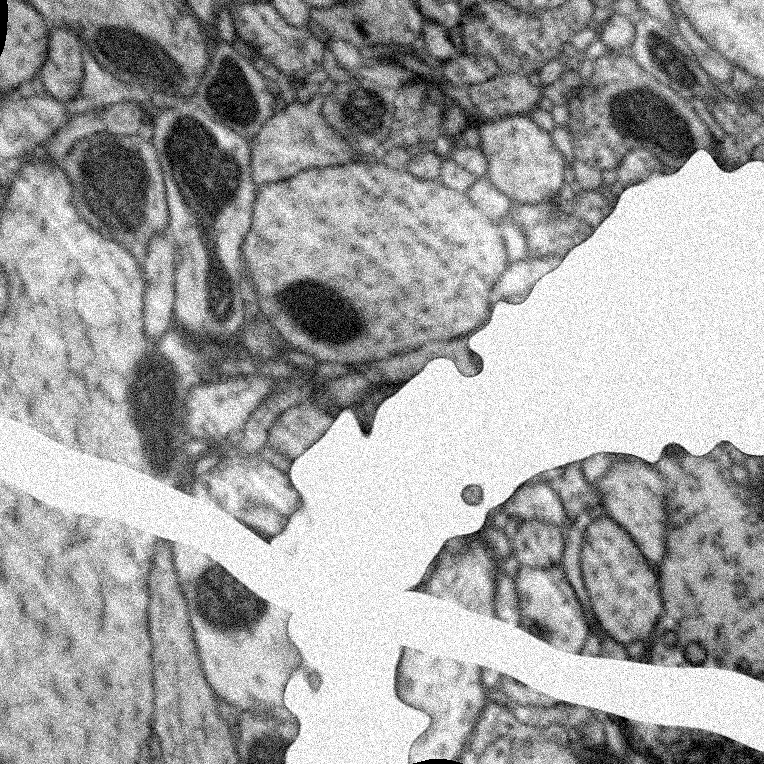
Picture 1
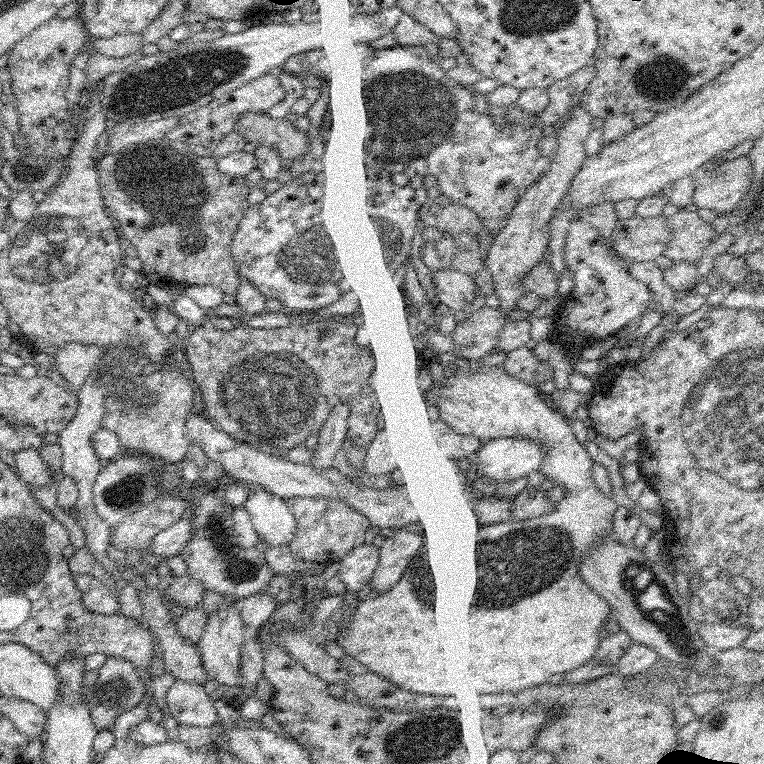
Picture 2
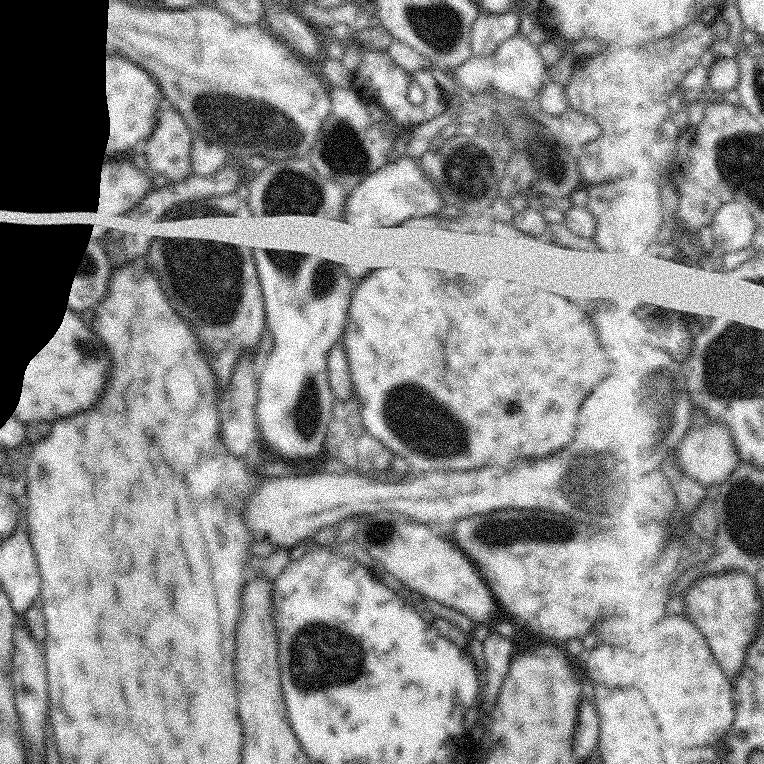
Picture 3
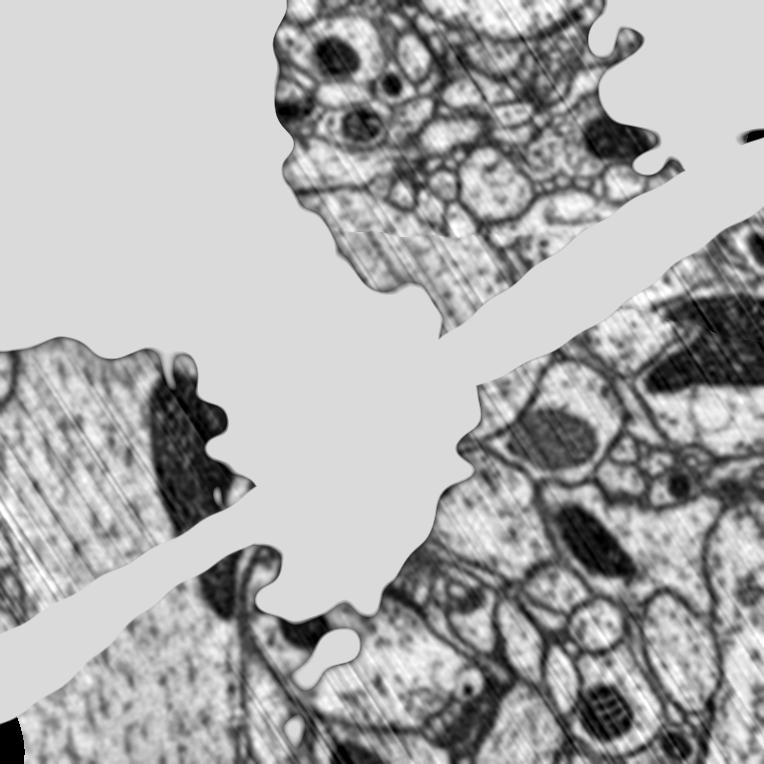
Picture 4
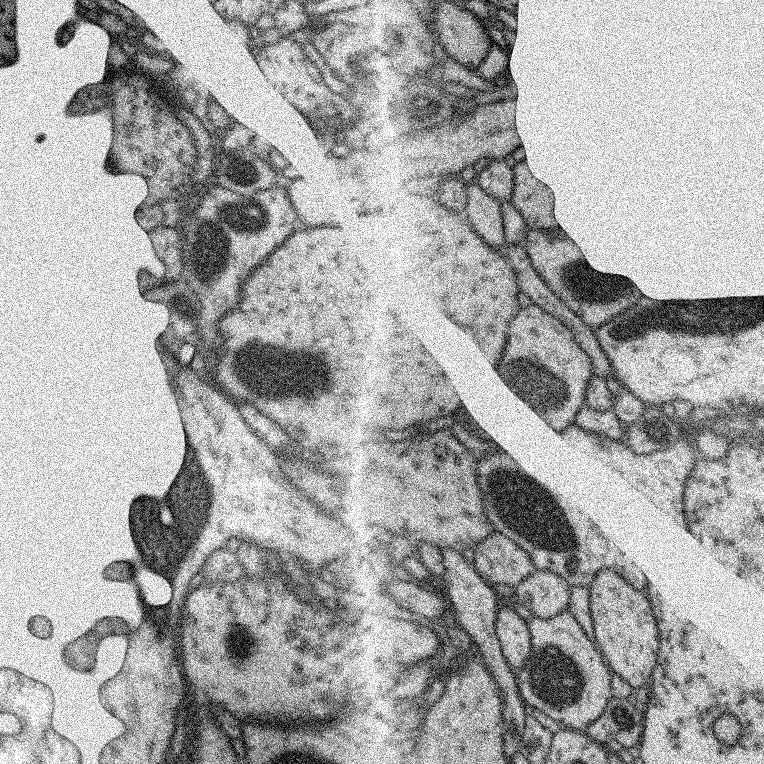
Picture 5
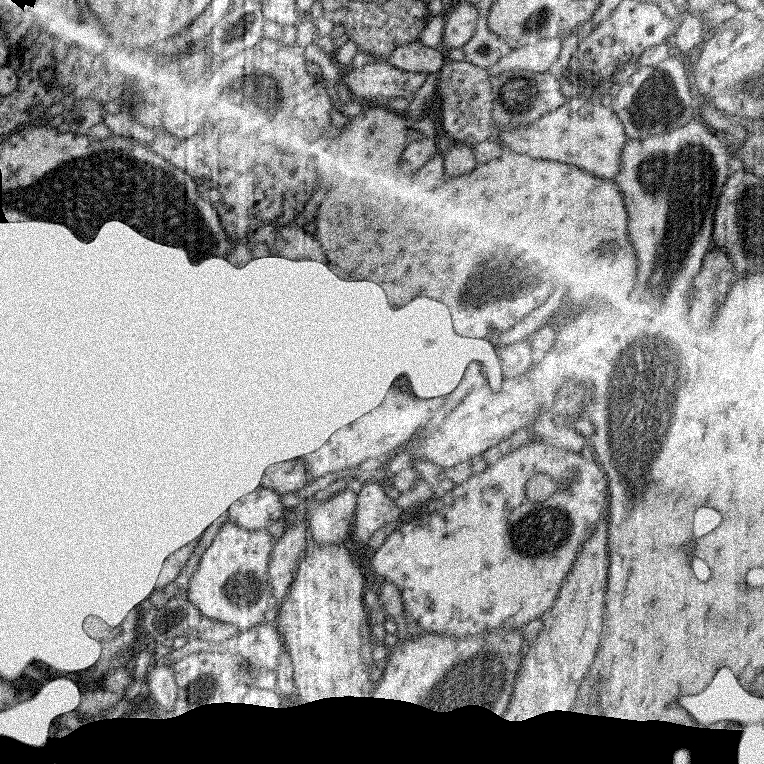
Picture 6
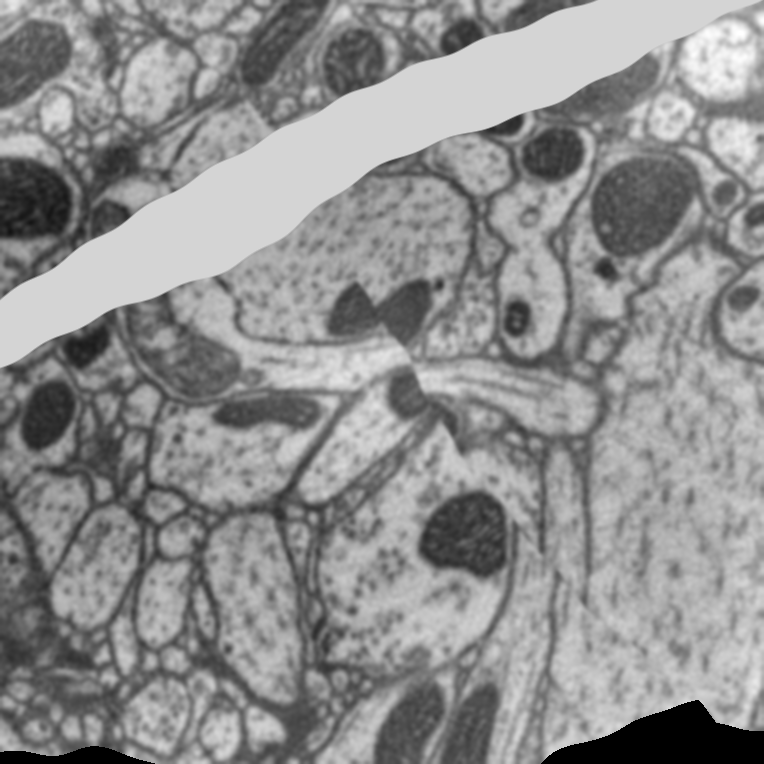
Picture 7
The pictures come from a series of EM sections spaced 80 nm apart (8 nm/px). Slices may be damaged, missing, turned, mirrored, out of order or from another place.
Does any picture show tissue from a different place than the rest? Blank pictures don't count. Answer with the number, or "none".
2

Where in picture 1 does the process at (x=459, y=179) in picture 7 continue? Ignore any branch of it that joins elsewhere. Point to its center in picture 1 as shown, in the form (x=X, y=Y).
(x=297, y=139)

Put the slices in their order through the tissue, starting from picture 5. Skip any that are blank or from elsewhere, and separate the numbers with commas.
5, 4, 6, 1, 3, 7

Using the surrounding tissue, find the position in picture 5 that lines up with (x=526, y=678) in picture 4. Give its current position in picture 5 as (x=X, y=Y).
(x=480, y=638)

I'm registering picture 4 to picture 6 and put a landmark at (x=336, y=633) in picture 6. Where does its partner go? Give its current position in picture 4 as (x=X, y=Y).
(x=513, y=755)

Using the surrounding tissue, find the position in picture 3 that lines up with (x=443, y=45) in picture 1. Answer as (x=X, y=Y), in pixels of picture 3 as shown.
(x=556, y=102)

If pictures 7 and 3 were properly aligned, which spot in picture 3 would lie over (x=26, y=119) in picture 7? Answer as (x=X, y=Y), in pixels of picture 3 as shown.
(x=760, y=240)

